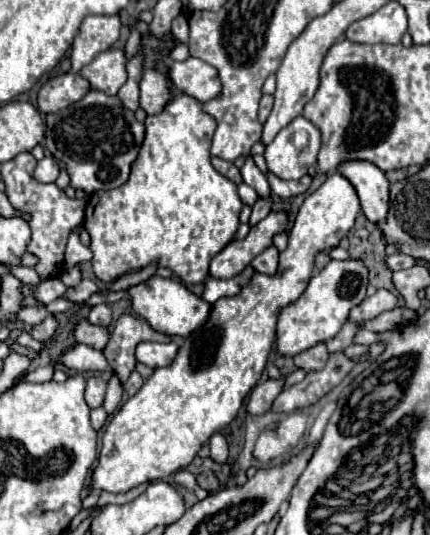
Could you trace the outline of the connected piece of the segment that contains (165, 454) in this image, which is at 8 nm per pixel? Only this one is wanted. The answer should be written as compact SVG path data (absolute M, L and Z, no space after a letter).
M341 173L329 175L317 191L307 195L289 231L289 245L285 251L279 253L277 273L253 273L249 283L241 287L239 295L219 299L213 305L205 325L201 325L183 341L173 363L155 369L155 373L143 383L143 387L113 415L103 435L103 447L97 469L93 471L93 489L123 493L141 483L163 479L189 465L193 457L199 453L201 445L235 419L245 395L251 391L251 387L255 387L265 369L269 351L275 343L275 325L281 309L305 291L315 267L317 253L331 251L333 247L337 247L339 241L347 237L359 211L359 197L353 185Z

